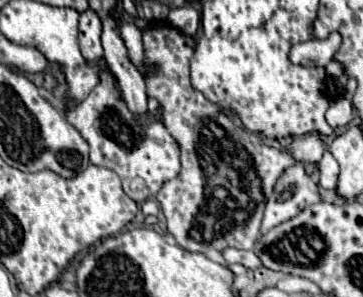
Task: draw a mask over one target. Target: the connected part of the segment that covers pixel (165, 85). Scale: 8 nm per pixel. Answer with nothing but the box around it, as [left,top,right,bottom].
[143,23,295,253]

